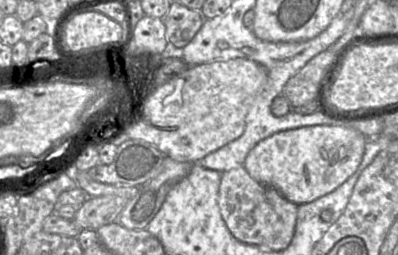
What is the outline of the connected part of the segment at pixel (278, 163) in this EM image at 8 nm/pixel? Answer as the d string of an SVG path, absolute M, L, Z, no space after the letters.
M313 125L275 133L259 141L243 167L257 182L302 205L325 196L343 184L360 165L368 138L348 126Z

